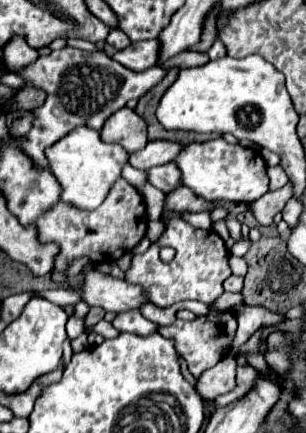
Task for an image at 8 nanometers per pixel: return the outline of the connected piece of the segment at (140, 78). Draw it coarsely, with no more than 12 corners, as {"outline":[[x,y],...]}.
{"outline":[[72,46],[16,72],[46,92],[18,140],[38,168],[76,126],[100,130],[170,68],[134,72]]}

